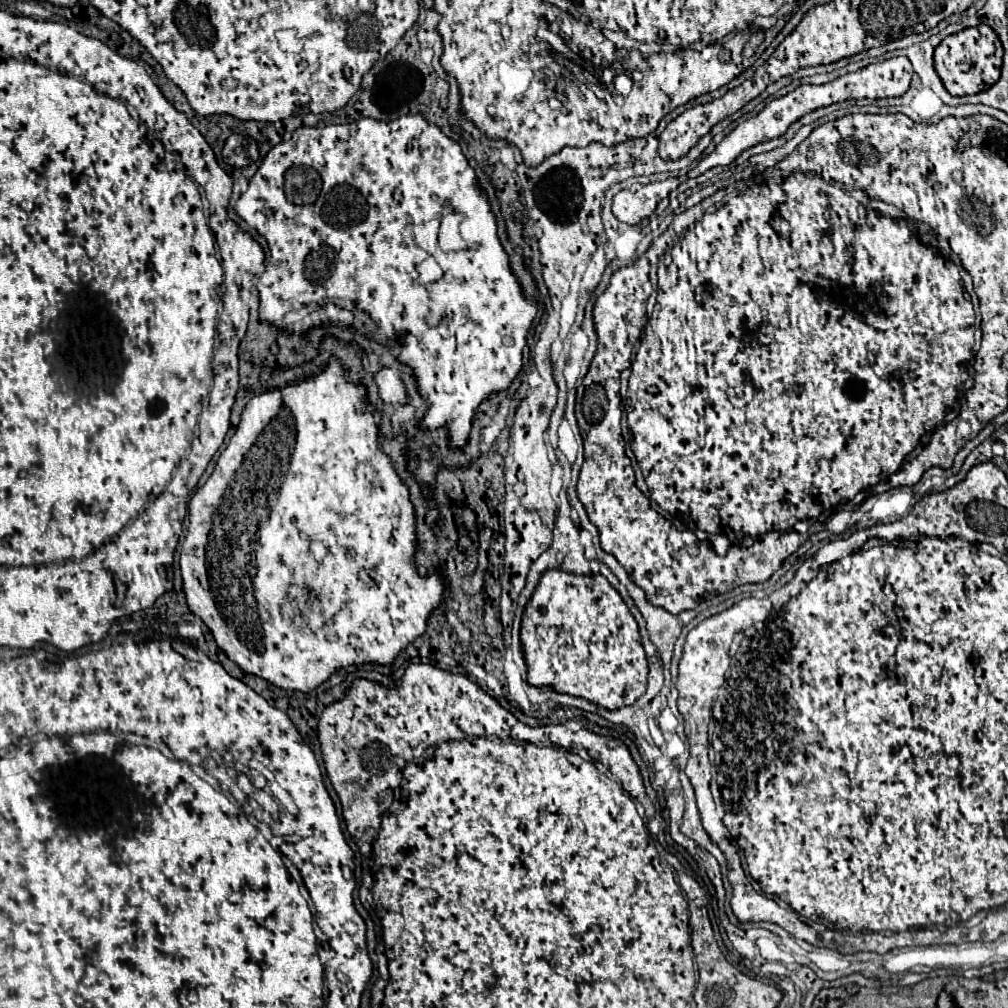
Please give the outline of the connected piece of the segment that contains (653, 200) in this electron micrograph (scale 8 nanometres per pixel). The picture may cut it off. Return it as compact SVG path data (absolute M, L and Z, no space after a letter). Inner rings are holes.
M668 178L665 181L656 181L644 185L640 191L630 193L630 191L620 191L614 195L612 203L612 213L628 225L638 225L644 217L648 217L660 199L677 189L680 181L678 178Z

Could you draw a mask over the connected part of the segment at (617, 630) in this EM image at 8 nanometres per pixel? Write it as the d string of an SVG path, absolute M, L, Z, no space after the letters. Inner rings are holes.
M546 571L546 575L542 575L542 579L538 583L538 591L534 591L534 595L530 599L530 607L526 607L526 623L522 623L522 645L524 645L524 655L526 655L526 665L528 665L528 683L530 685L536 685L536 687L550 685L558 693L568 693L568 695L574 695L574 697L584 697L584 699L596 703L598 707L604 707L604 709L610 709L610 711L626 707L626 705L632 705L646 691L648 661L646 661L646 653L644 653L642 643L640 643L638 623L632 617L632 613L628 611L628 607L622 601L620 593L602 575L570 575L566 571Z

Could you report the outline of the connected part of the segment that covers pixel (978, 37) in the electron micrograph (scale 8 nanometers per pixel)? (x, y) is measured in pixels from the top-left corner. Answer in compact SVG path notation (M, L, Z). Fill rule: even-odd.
M980 23L976 27L968 27L954 35L948 35L938 45L938 51L934 51L934 65L950 95L974 95L978 91L990 89L1000 79L1003 53L1002 43L994 29Z

